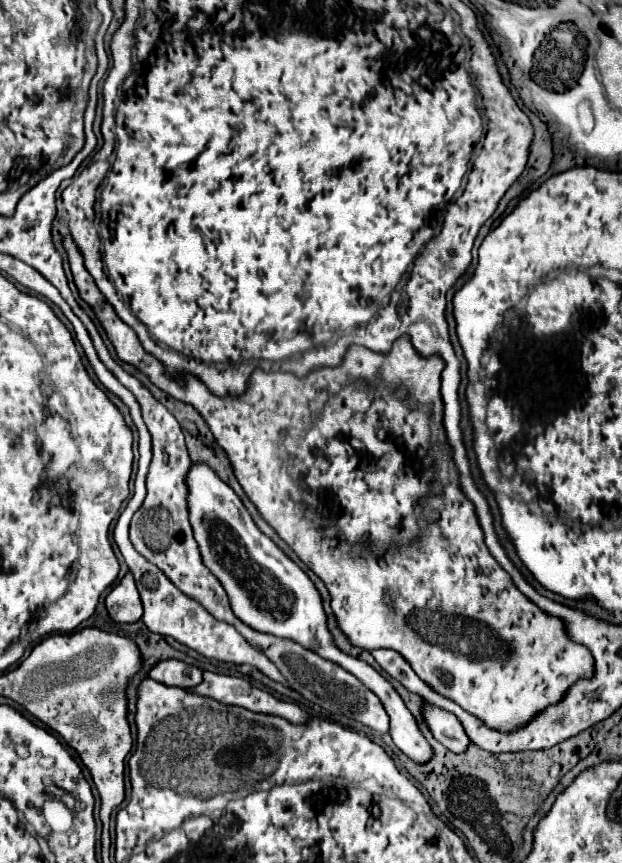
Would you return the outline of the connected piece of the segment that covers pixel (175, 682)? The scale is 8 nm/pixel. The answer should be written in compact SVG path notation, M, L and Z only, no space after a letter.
M160 660L160 664L152 666L148 676L156 682L162 682L166 686L180 686L180 688L192 688L200 684L202 670L196 666L188 666L180 660Z

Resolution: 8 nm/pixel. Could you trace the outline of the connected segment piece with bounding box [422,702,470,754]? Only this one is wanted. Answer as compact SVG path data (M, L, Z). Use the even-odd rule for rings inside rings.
M422 704L422 716L424 716L424 722L428 724L430 732L434 734L434 738L444 744L448 750L460 754L466 750L466 746L470 744L460 720L446 712L444 708L438 708L434 704Z

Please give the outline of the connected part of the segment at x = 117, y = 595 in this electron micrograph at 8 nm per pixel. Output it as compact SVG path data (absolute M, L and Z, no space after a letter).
M128 572L106 596L106 610L114 622L138 622L142 618L142 600L132 574Z

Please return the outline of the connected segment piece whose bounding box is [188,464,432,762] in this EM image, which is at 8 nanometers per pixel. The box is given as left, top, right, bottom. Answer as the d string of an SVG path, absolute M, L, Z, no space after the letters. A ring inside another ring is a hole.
M192 464L188 472L188 490L190 524L200 546L202 560L212 570L212 574L218 576L224 590L228 592L234 614L250 628L266 634L276 634L280 638L290 638L354 674L368 690L380 698L384 710L388 712L392 742L414 762L430 760L432 750L426 738L420 734L414 716L408 712L398 692L370 664L342 652L334 644L334 638L328 630L328 618L322 608L322 598L314 582L266 534L260 532L236 492L224 484L206 464Z

